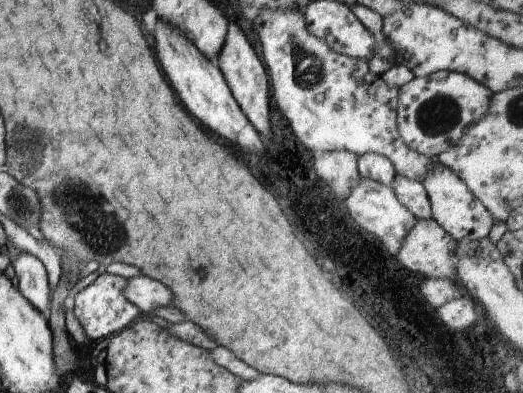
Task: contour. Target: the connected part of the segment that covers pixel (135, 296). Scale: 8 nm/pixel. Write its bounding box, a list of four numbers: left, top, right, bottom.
[125,276,171,312]

